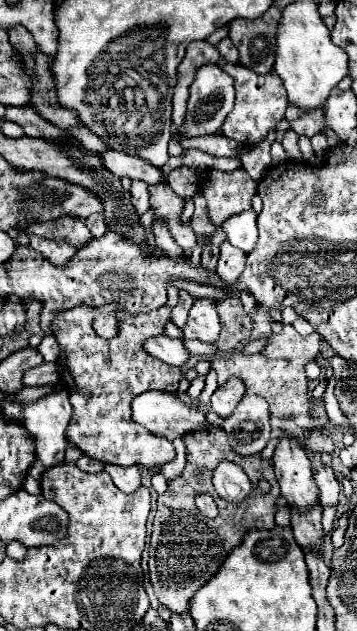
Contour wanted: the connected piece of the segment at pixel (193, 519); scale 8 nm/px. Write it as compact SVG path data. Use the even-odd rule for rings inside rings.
M204 428L196 432L188 432L184 436L186 442L186 468L184 472L168 482L168 492L158 496L158 508L154 516L152 526L152 540L150 540L150 582L154 586L154 592L158 600L174 614L188 612L188 602L200 590L224 564L228 554L242 544L248 530L256 528L268 528L272 530L274 524L274 512L276 512L276 498L280 496L278 482L274 478L272 464L262 460L258 454L250 456L250 468L246 464L248 456L236 456L232 452L232 446L226 440L226 432L222 428ZM230 460L238 464L250 478L252 484L258 484L258 480L264 476L272 490L268 494L260 494L256 488L248 494L246 500L232 504L224 498L220 498L212 486L212 470L222 462ZM198 492L208 492L216 498L218 504L218 516L216 520L208 520L204 514L198 512L194 506L194 496Z

